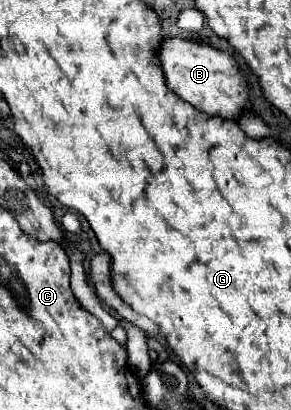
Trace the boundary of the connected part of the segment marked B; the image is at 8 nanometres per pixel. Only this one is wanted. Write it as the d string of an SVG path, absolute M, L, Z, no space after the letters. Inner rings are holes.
M165 36L159 42L157 60L165 74L167 88L173 88L173 92L179 98L193 104L197 110L203 110L205 114L219 116L219 118L237 120L239 112L251 108L247 102L247 82L229 54L215 50L209 44L191 42L179 36L175 38Z

